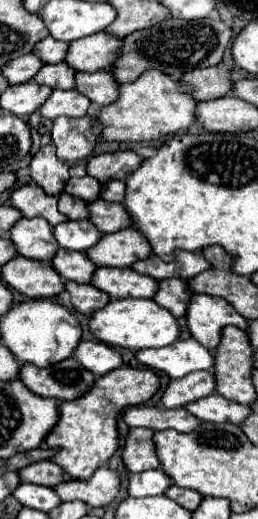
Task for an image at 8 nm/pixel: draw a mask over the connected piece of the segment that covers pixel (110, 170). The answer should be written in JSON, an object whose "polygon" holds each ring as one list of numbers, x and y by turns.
{"polygon":[[116,151,116,153,102,153,88,159,86,173,100,183,108,183,112,179,126,179,134,169,138,169,142,159,134,151]]}

